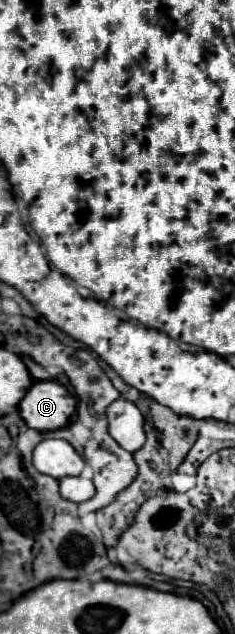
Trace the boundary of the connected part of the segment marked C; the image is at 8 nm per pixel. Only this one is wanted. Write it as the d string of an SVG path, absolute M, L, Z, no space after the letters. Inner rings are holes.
M34 381L20 401L20 415L36 431L54 431L68 425L76 399L58 381Z

